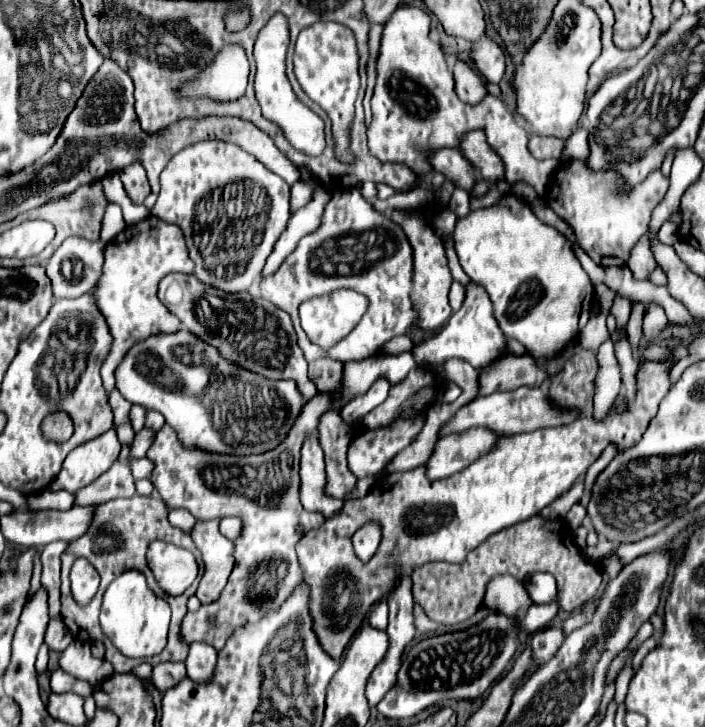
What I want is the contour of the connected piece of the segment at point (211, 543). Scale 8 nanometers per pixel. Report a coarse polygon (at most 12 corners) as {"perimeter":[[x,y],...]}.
{"perimeter":[[197,520],[191,538],[207,562],[197,588],[211,604],[227,584],[235,546],[219,520]]}

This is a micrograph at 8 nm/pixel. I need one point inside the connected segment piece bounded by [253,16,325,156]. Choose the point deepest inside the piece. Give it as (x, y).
(304, 129)

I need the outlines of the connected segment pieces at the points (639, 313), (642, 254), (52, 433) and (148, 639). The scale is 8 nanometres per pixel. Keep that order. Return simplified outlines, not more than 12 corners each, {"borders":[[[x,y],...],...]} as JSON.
{"borders":[[[635,302],[627,322],[631,346],[641,344],[641,324],[645,304]],[[647,236],[631,250],[627,268],[633,278],[647,280],[657,268]],[[53,412],[41,422],[43,436],[61,444],[74,425],[65,412]],[[137,570],[103,594],[101,630],[127,658],[159,654],[171,609]]]}

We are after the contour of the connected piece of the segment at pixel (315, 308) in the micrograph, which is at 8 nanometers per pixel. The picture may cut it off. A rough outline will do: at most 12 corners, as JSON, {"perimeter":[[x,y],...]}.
{"perimeter":[[337,290],[303,302],[301,326],[329,350],[359,324],[369,300]]}

